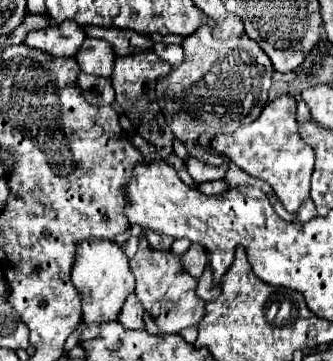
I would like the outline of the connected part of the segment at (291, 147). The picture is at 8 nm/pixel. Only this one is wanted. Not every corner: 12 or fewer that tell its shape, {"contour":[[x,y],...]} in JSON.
{"contour":[[293,96],[211,140],[271,184],[287,212],[309,198],[315,160]]}

